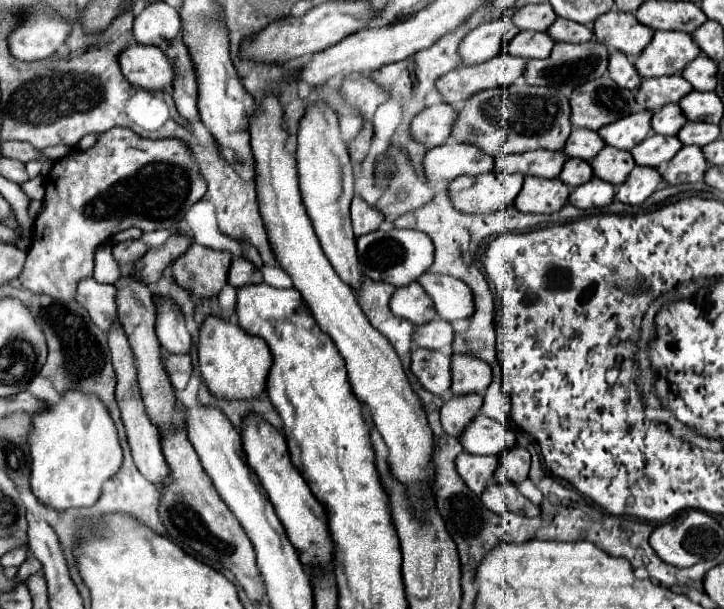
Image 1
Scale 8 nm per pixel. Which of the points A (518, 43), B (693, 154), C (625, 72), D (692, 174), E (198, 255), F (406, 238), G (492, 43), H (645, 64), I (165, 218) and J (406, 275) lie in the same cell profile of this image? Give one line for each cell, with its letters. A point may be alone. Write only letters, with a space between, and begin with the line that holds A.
A
B D
C
E
F J
G
H
I

